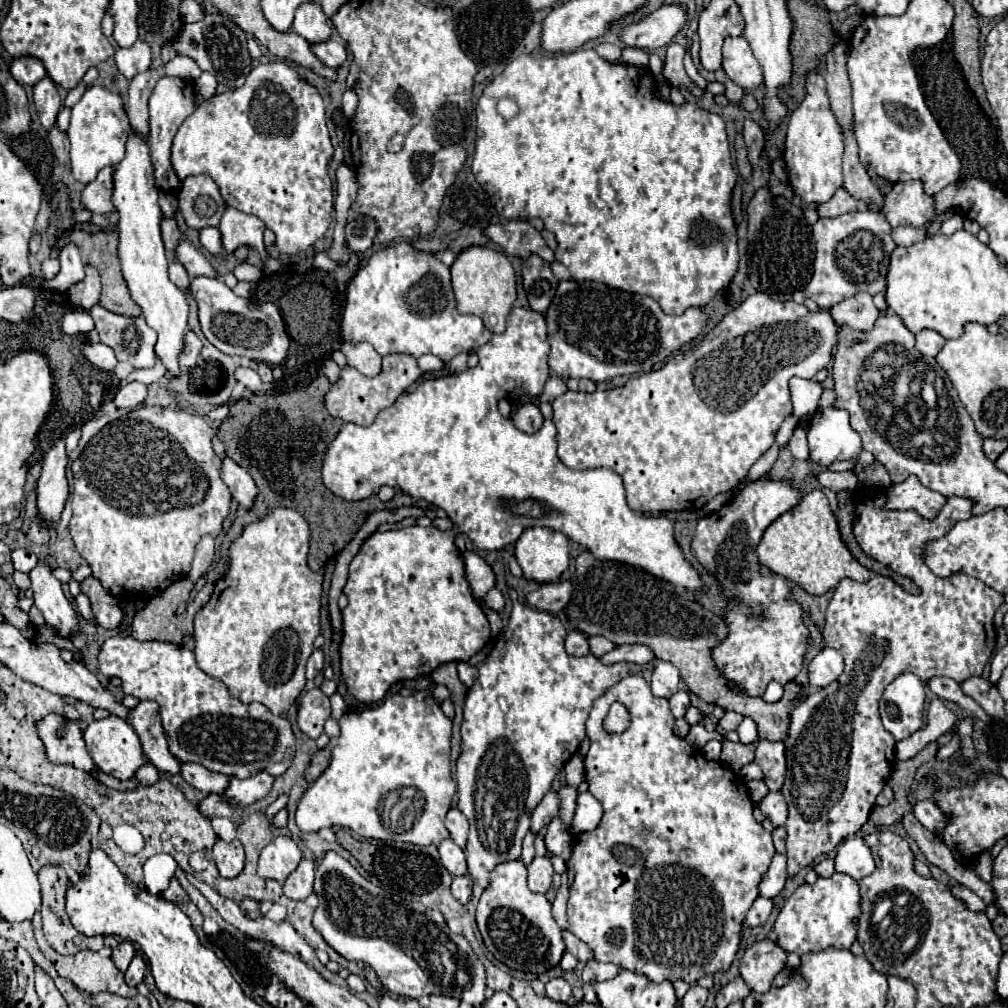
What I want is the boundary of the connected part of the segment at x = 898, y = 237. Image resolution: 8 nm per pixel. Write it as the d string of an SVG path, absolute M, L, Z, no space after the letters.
M894 228L892 230L892 240L898 246L912 246L914 242L920 242L926 238L926 228Z

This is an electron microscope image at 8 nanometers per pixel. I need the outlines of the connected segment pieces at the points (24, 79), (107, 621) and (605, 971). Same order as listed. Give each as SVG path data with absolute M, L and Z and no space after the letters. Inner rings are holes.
M34 56L12 58L8 70L10 70L12 78L16 78L16 82L30 84L30 86L34 86L38 80L42 80L46 76L44 64L38 58L34 58Z
M86 578L84 582L80 582L80 588L90 598L90 606L92 606L92 614L96 616L96 622L106 630L118 628L122 620L120 600L112 596L98 578Z
M588 960L584 964L584 970L582 970L582 980L592 984L592 982L602 982L602 980L608 980L608 978L614 978L618 974L618 966L616 964L602 964L602 962L596 962L596 960Z

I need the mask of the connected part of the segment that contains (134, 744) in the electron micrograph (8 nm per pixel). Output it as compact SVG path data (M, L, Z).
M108 716L104 720L94 720L84 730L84 740L88 744L88 752L90 752L92 760L94 760L94 764L100 766L106 774L112 774L112 776L116 776L120 780L134 778L134 772L146 762L140 740L138 740L134 728L126 720L122 720L118 716Z

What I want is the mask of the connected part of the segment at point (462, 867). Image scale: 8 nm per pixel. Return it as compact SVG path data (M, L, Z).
M446 838L444 842L438 844L442 862L446 866L446 870L454 876L468 876L468 868L466 868L466 860L464 860L464 850L458 848L450 838Z

